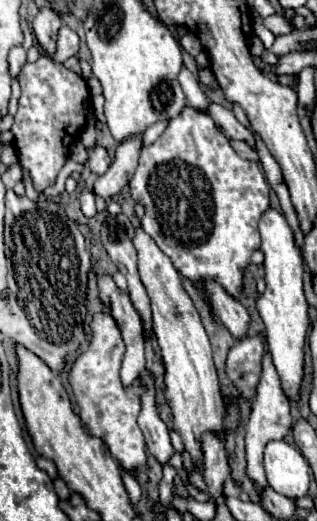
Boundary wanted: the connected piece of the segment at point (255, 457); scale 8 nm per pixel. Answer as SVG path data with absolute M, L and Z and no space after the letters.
M266 352L262 356L262 376L260 376L260 384L258 384L258 394L252 402L252 414L246 426L246 458L248 458L248 476L252 478L252 482L256 484L256 490L260 492L266 486L266 476L264 476L264 468L262 468L262 454L264 454L264 446L270 440L280 440L284 438L292 428L292 414L290 414L290 400L282 390L280 378L276 374L276 368L272 364L270 354Z

